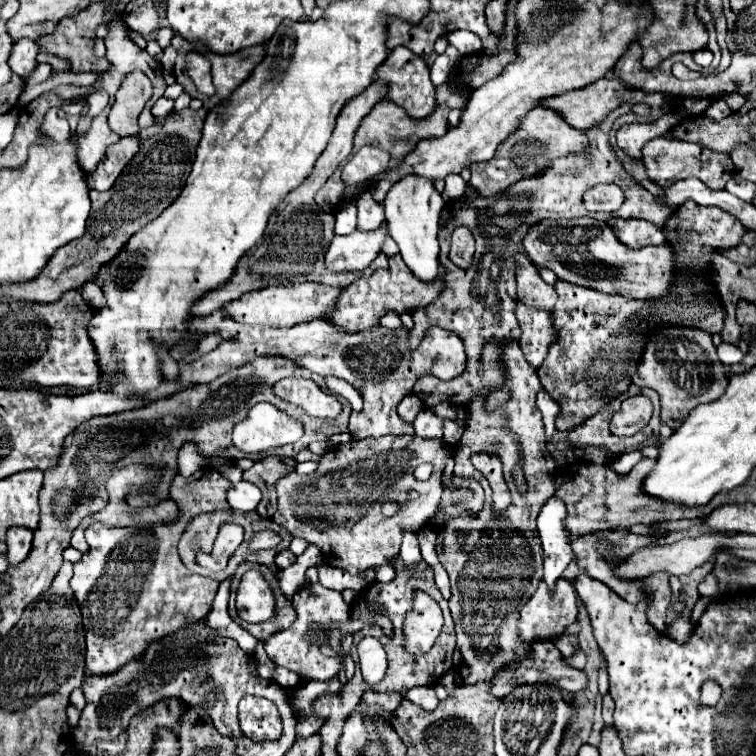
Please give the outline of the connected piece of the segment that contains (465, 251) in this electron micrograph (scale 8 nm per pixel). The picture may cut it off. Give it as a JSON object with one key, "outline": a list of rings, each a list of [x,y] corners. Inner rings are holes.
{"outline":[[[457,227],[453,231],[453,241],[451,241],[451,253],[449,259],[457,265],[457,267],[469,267],[471,259],[473,259],[473,251],[475,251],[475,241],[473,235],[467,227]]]}

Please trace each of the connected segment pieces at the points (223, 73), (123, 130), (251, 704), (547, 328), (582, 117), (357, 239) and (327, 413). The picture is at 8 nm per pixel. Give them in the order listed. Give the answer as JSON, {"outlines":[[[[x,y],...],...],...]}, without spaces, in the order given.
{"outlines":[[[[249,47],[231,55],[215,55],[209,53],[205,55],[211,61],[213,67],[213,85],[215,85],[215,95],[213,97],[201,97],[205,103],[203,107],[211,109],[213,103],[219,103],[221,99],[227,99],[227,95],[239,85],[243,83],[243,79],[247,79],[247,75],[251,73],[251,67],[255,67],[255,63],[259,63],[259,59],[263,59],[263,47]]],[[[133,71],[123,81],[121,89],[117,91],[115,103],[109,111],[109,127],[121,135],[135,135],[139,131],[137,127],[137,83],[147,83],[147,75],[141,71]]],[[[247,695],[238,704],[241,731],[253,741],[277,739],[283,731],[281,715],[277,707],[261,697]]],[[[517,303],[515,315],[523,331],[519,347],[529,365],[537,369],[543,363],[549,345],[555,343],[557,339],[557,331],[553,325],[553,311],[523,307],[523,303]]],[[[603,77],[587,87],[549,97],[543,105],[559,111],[571,127],[587,131],[603,123],[603,119],[607,119],[615,107],[625,103],[633,91],[635,89],[629,87],[613,87],[613,79]]],[[[387,223],[379,225],[379,231],[353,231],[351,235],[337,235],[325,255],[325,265],[331,271],[361,271],[379,253],[387,237]]],[[[287,377],[275,383],[273,387],[275,395],[301,405],[307,415],[311,417],[335,417],[341,413],[341,403],[335,399],[335,395],[321,391],[311,379],[301,379],[301,377]]]]}

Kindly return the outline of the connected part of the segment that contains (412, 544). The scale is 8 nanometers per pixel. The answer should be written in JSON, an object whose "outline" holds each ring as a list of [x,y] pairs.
{"outline":[[[403,529],[403,545],[401,545],[401,559],[405,563],[417,563],[421,561],[421,553],[419,553],[419,541],[415,537],[413,531],[405,531]]]}

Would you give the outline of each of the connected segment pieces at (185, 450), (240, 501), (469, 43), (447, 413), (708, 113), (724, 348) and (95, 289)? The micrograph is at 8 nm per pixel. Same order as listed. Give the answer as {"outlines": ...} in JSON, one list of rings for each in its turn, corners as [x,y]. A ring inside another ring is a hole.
{"outlines":[[[[187,443],[179,449],[177,465],[179,465],[179,471],[183,471],[183,475],[191,475],[193,471],[197,471],[205,465],[205,457],[199,455],[199,449],[195,445]]],[[[239,481],[231,485],[231,489],[227,491],[227,501],[235,511],[255,511],[261,497],[263,495],[259,487],[255,487],[255,483],[249,483],[249,481]]],[[[467,29],[451,31],[451,33],[447,35],[447,39],[449,39],[449,43],[451,43],[453,47],[459,49],[461,55],[475,55],[475,53],[479,53],[479,51],[483,49],[479,35],[473,33],[473,31],[467,31]]],[[[439,403],[439,405],[431,407],[431,411],[442,419],[455,419],[455,415],[457,415],[457,411],[453,409],[451,403]]],[[[721,99],[721,101],[715,101],[715,103],[711,103],[701,115],[705,117],[705,119],[715,119],[715,121],[719,121],[719,119],[723,119],[723,117],[727,117],[731,113],[731,109],[727,107],[727,103]]],[[[722,342],[718,347],[716,347],[716,351],[719,360],[726,365],[739,363],[744,357],[744,354],[738,346],[726,342]]],[[[95,281],[83,283],[83,285],[79,287],[79,293],[81,293],[83,299],[85,299],[87,303],[91,303],[91,307],[95,307],[95,309],[99,309],[99,307],[105,305],[105,297],[103,297],[103,293],[101,293],[101,289],[99,289],[99,285],[97,285]]]]}

